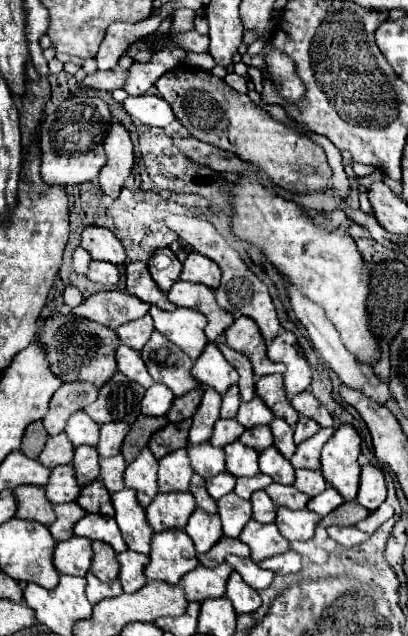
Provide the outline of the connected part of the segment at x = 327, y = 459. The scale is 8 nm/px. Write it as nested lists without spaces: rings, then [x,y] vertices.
[[[342,424],[322,448],[322,474],[344,500],[354,500],[358,494],[360,442],[358,432],[350,424]]]

